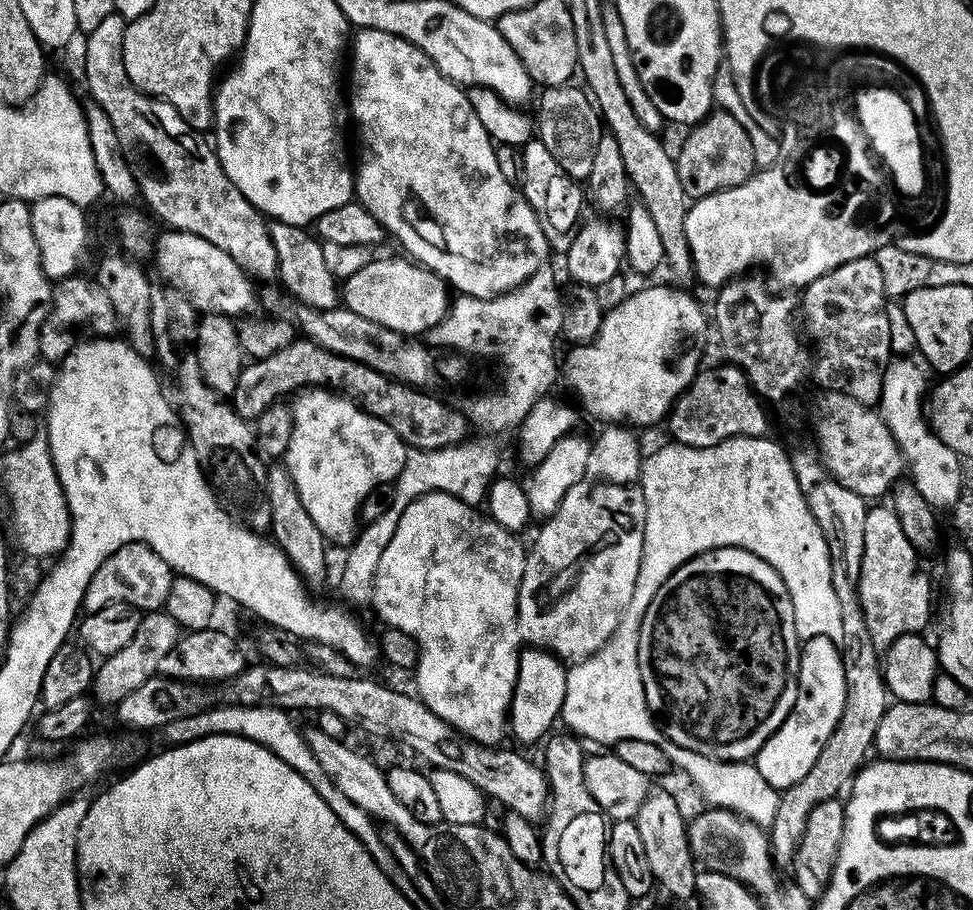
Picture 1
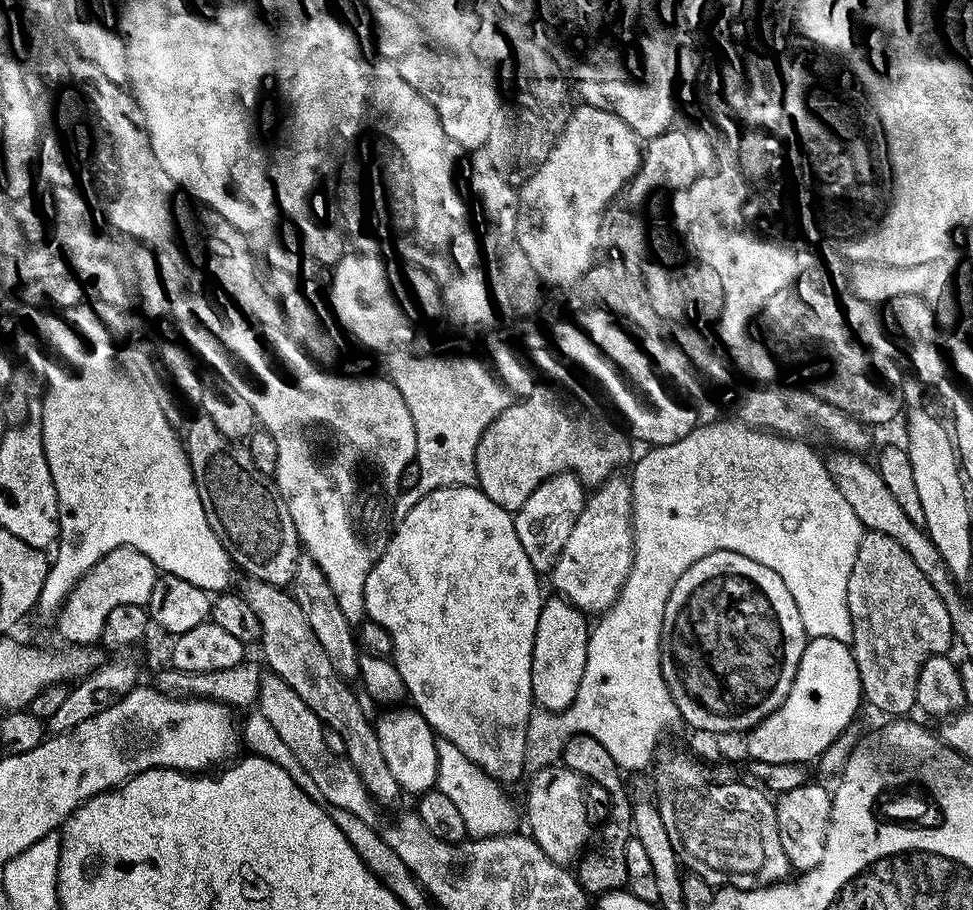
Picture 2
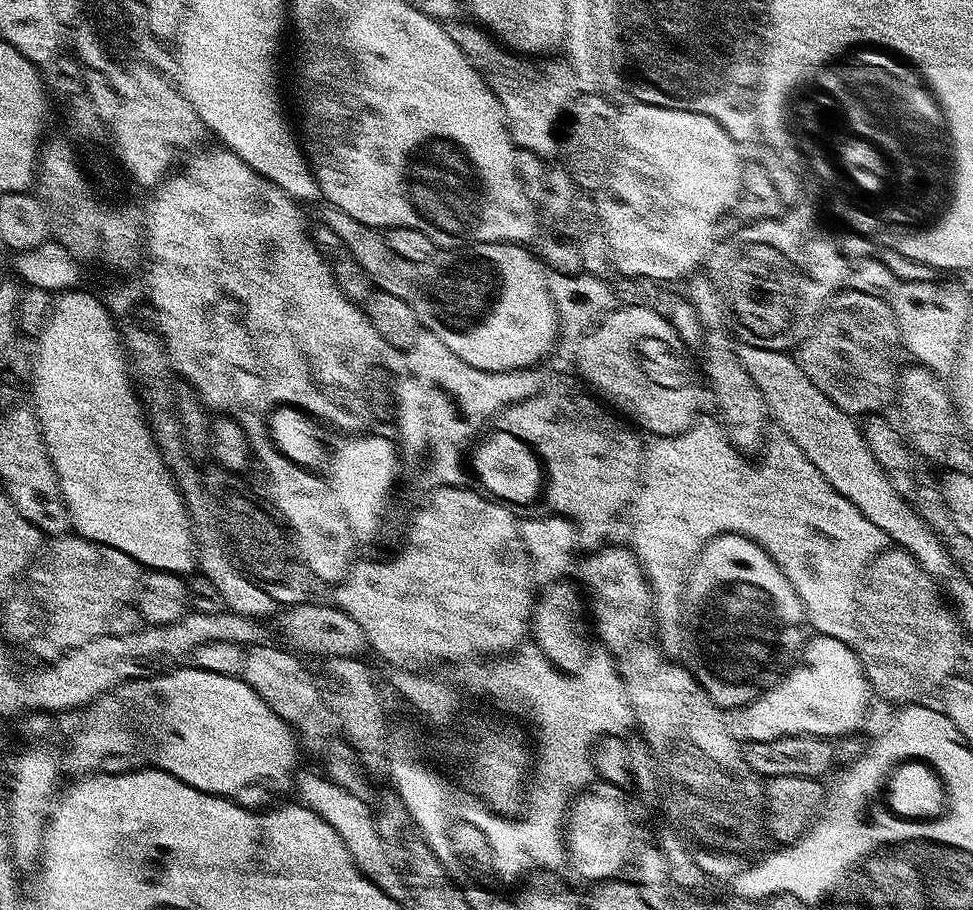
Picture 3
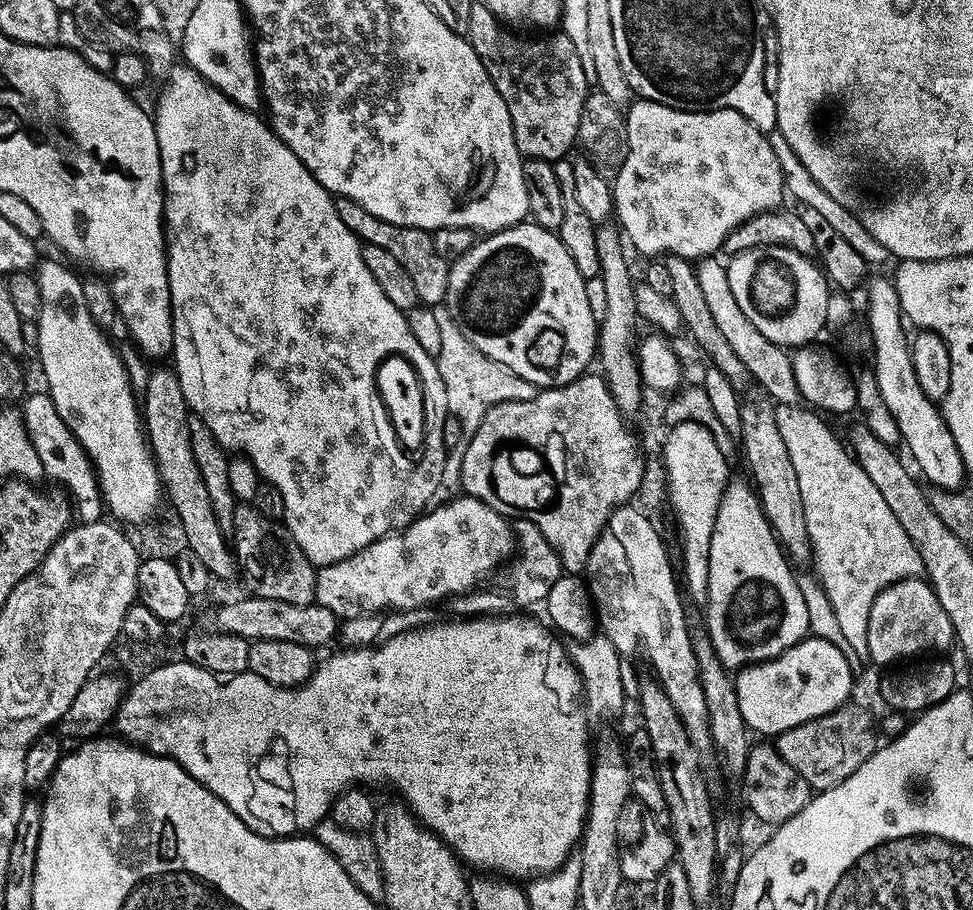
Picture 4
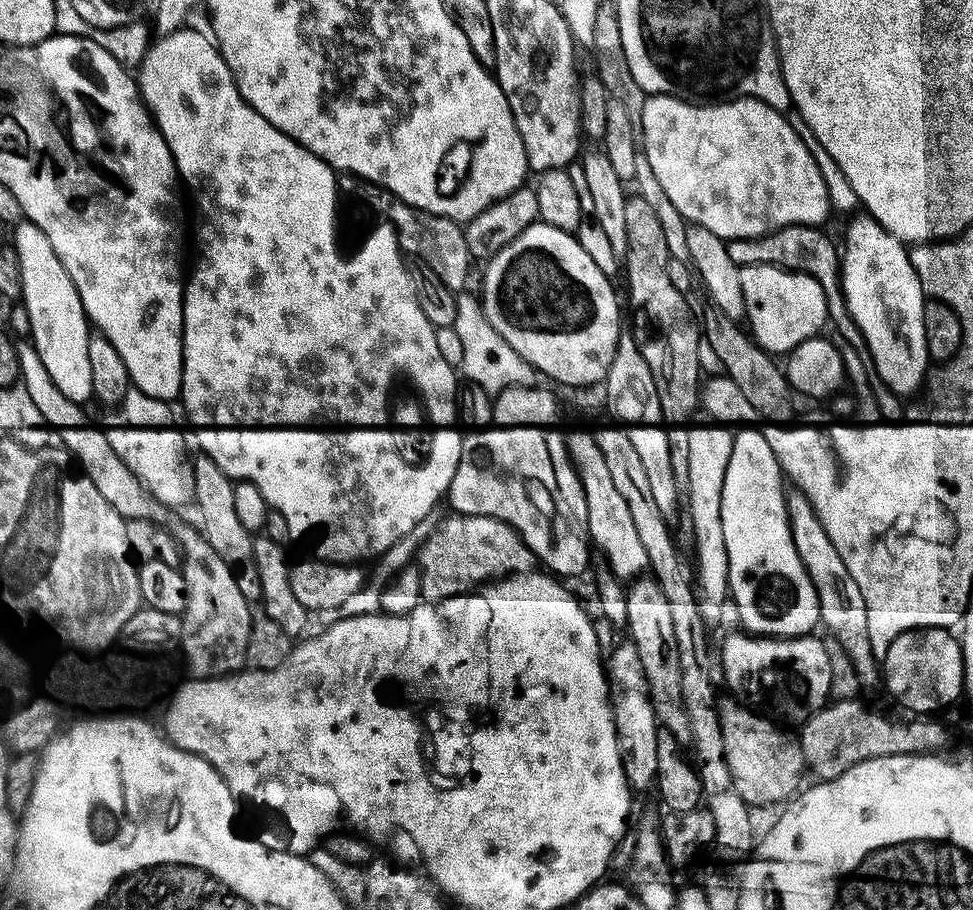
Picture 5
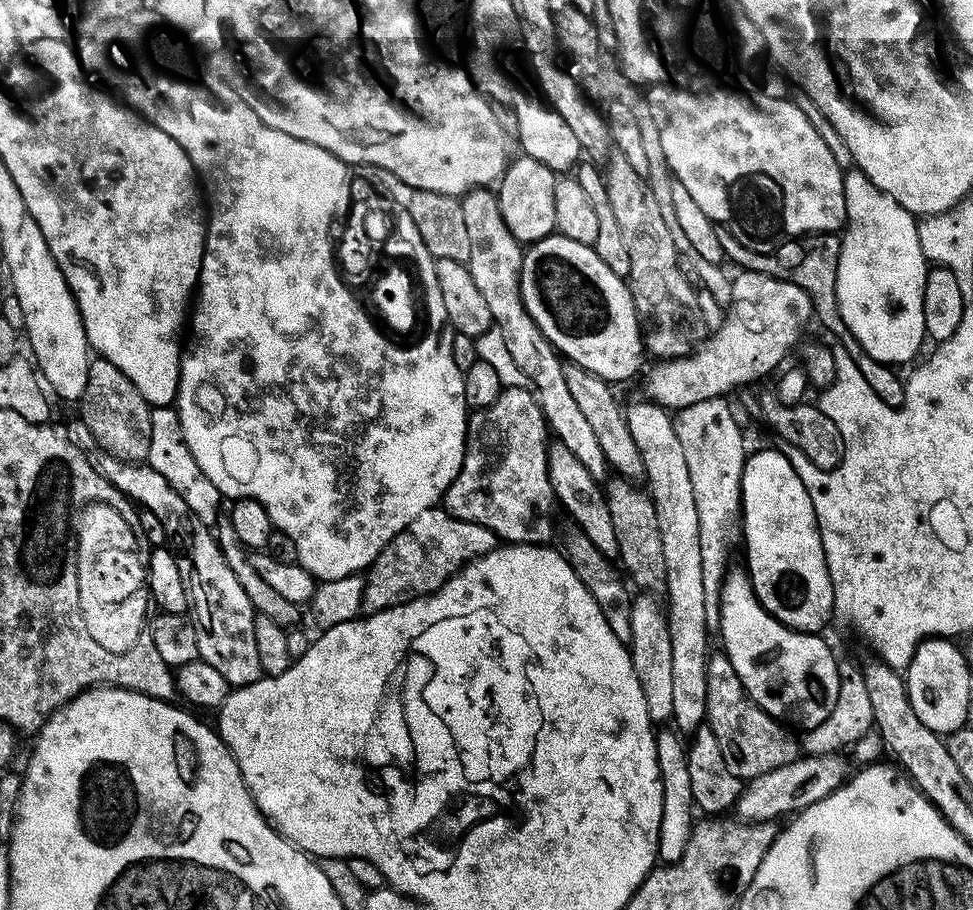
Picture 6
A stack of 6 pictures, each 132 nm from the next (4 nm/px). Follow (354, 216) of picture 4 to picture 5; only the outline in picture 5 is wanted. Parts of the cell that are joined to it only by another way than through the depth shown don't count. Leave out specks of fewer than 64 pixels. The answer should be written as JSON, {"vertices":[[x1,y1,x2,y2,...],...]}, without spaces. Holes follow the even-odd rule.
{"vertices":[[393,199,388,207,388,220,396,231,395,243,400,244,401,253,409,252,420,259,423,267,434,270,434,274,447,288,460,290,468,280,468,263,470,257,468,247,464,242,464,229,457,221,445,216,435,216,429,212,421,212,400,200]]}

